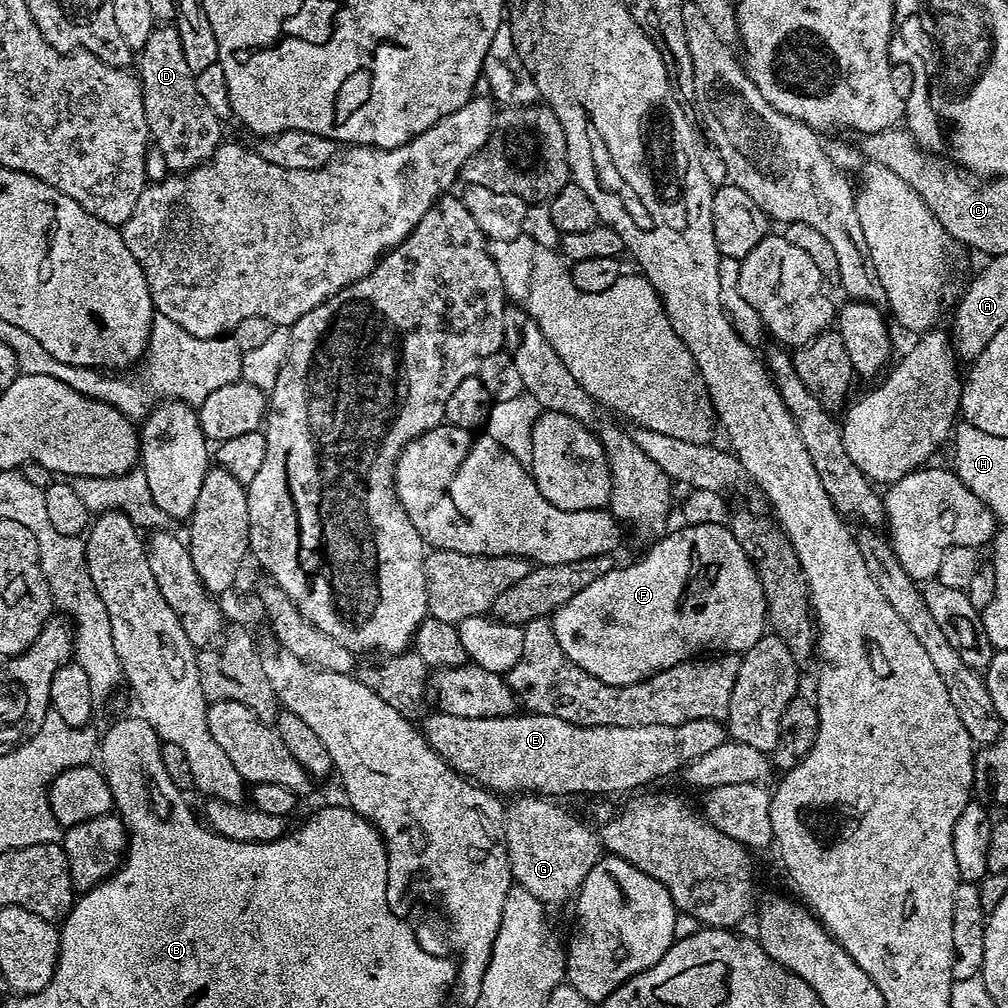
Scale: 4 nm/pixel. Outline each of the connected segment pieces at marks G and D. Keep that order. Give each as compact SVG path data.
M524 794L511 800L505 807L504 837L513 881L550 906L566 899L568 901L573 899L580 891L586 874L603 855L604 847L600 843L599 835L551 799L534 794Z
M164 22L153 28L150 38L146 38L146 46L138 49L138 64L139 60L138 75L146 106L148 135L154 141L155 151L156 148L160 151L165 166L173 173L187 174L193 168L197 168L199 164L211 161L212 155L222 143L222 137L220 137L222 122L216 117L214 110L210 110L210 106L206 106L202 94L198 94L196 73L190 70L186 57L182 54L182 38L179 27Z

